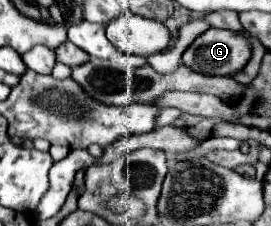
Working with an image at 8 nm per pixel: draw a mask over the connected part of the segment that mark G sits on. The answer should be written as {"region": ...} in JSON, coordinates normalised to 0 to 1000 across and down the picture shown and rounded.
{"region":[[[768,124],[738,150],[679,230],[672,274],[745,327],[849,327],[900,301],[930,248],[930,204],[915,159]]]}

